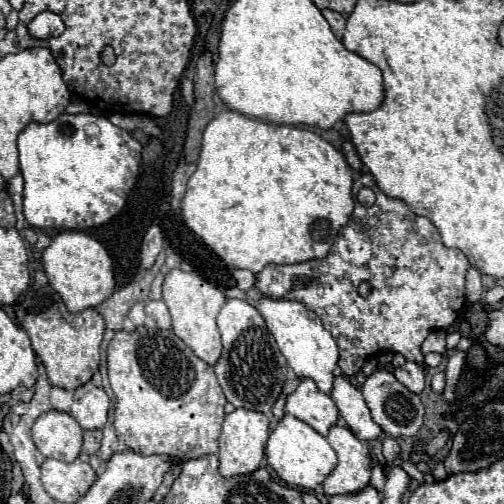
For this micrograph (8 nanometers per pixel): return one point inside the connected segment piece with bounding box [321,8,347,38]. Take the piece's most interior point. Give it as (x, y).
(337, 21)

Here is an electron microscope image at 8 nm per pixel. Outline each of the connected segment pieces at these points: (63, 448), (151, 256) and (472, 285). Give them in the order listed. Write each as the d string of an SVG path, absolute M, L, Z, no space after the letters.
M47 412L39 416L31 430L37 450L45 458L73 462L81 454L83 430L67 412Z
M151 226L143 236L143 244L141 244L141 270L149 270L155 264L155 258L161 252L161 248L163 248L161 228Z
M469 268L467 276L465 276L465 282L467 282L467 300L469 302L479 302L481 300L481 274L477 268Z

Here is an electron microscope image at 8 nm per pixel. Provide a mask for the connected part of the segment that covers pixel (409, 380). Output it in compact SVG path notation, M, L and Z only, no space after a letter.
M405 362L401 368L395 370L395 378L415 394L421 394L421 390L425 388L425 372L423 366L417 362Z

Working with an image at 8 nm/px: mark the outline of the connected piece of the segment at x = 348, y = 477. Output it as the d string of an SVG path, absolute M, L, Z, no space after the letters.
M333 426L329 430L327 442L337 452L337 468L323 482L325 496L337 494L357 494L369 486L371 478L371 458L369 450L351 434L349 428Z

